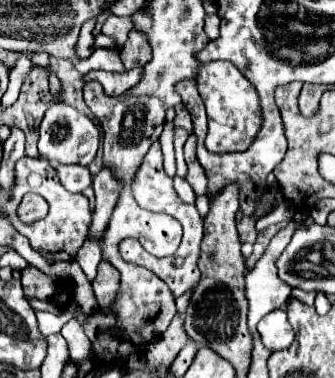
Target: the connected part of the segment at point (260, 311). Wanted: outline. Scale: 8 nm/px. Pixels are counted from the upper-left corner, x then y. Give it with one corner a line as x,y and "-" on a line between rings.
290,221
282,231
278,231
278,233
272,237
272,241
270,241
268,247
266,247
266,251
264,251
262,257
256,261
254,269
246,273
246,297
248,297
248,303
250,303
250,311
248,311
248,329
250,329
250,335
252,335
252,341
256,341
256,339
260,337
260,333
258,333
258,329
256,329
258,321
260,321
264,315
268,315
270,311
280,309
280,307
286,303
286,299
290,297
290,291
292,291
292,289
278,277
276,261
278,261
280,253
284,251
284,247
288,245
288,241
292,239
294,231
300,229
300,227
306,227
306,225
308,225
308,223
302,223
302,221
300,221
300,223
298,223
298,221

